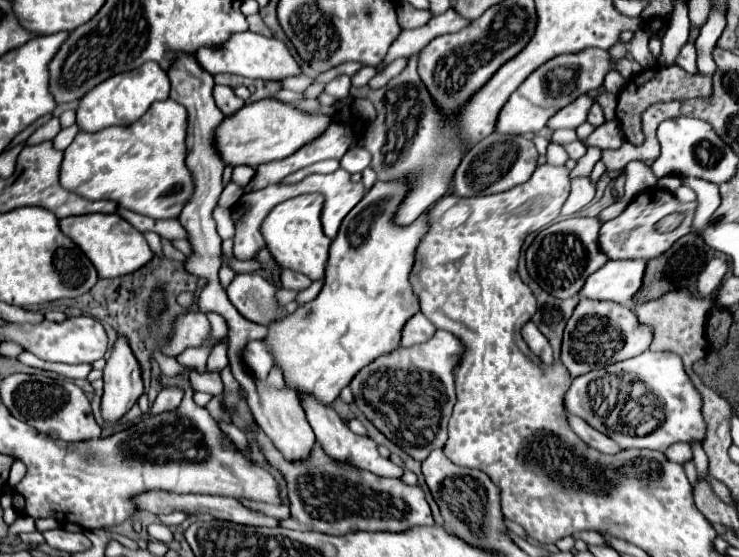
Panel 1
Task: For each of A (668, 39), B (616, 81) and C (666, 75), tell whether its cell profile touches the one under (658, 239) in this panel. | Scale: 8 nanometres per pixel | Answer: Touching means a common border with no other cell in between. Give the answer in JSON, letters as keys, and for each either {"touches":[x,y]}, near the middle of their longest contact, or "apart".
{"A":"apart","B":"apart","C":"apart"}

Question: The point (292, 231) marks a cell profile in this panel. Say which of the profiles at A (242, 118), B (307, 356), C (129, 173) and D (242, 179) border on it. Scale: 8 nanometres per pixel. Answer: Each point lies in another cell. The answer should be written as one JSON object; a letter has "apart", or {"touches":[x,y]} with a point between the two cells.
{"A":"apart","B":{"touches":[327,258]},"C":"apart","D":"apart"}

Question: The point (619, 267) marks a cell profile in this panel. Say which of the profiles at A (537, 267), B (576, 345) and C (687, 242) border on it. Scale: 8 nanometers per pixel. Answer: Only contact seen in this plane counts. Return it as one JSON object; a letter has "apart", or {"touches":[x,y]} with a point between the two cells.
{"A":{"touches":[591,274]},"B":{"touches":[605,300]},"C":{"touches":[641,282]}}

